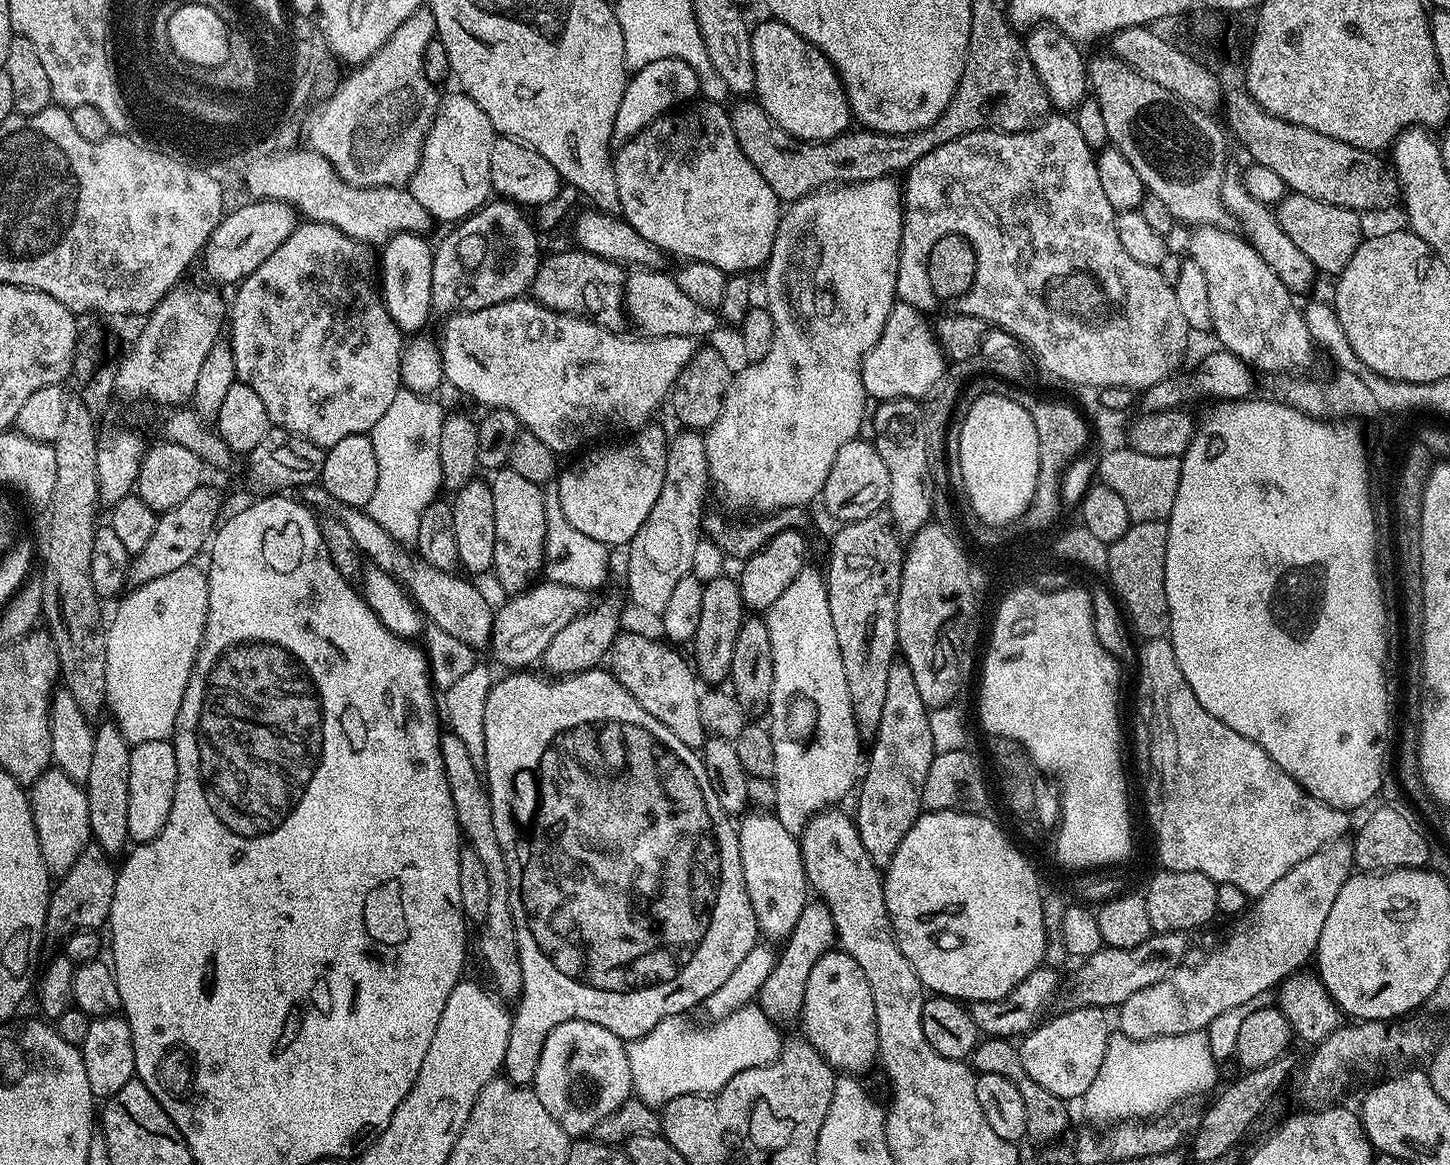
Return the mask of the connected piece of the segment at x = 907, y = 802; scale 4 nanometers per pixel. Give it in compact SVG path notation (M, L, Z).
M892 663L890 674L886 677L882 722L870 744L872 757L868 762L866 760L868 773L865 776L863 773L859 781L860 801L854 811L854 823L862 838L862 846L866 846L870 858L877 866L887 865L906 830L921 815L920 788L924 785L924 775L934 755L929 711L918 694L918 686L914 683L914 674L908 663Z

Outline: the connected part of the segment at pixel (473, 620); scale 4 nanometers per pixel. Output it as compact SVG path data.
M419 566L412 572L413 599L419 609L433 620L441 633L453 635L475 650L487 649L494 640L494 604L491 604L474 585L460 574L439 572L437 568Z

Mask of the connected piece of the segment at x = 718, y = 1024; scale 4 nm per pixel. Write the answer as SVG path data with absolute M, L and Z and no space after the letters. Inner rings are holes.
M743 1003L714 1020L716 1021L709 1028L699 1028L696 1024L687 1024L684 1016L671 1016L658 1022L658 1026L650 1030L650 1034L631 1041L627 1045L627 1050L635 1099L660 1110L674 1098L717 1092L722 1086L726 1086L726 1082L730 1082L730 1078L734 1078L734 1074L779 1060L782 1043L781 1029L768 1021L759 1003Z

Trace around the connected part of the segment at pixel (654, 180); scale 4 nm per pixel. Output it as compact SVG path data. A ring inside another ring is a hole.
M706 99L699 103L682 109L680 116L657 116L615 149L612 165L618 182L620 212L629 226L661 251L686 256L690 262L710 262L710 266L718 266L725 274L748 274L751 268L763 269L780 225L782 201L770 188L770 182L754 170L754 162L742 154L725 105Z

